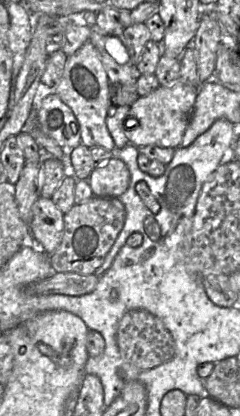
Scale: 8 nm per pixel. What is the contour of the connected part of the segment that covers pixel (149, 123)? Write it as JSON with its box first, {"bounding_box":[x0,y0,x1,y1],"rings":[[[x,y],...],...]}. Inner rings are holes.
{"bounding_box":[123,80,199,149],"rings":[[[177,80],[172,84],[163,84],[152,93],[139,97],[130,107],[123,121],[123,131],[130,144],[136,147],[157,145],[176,149],[180,147],[188,126],[199,88]]]}

